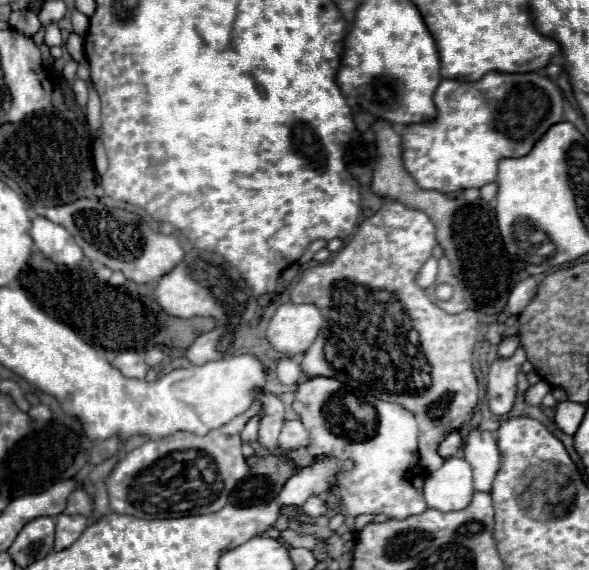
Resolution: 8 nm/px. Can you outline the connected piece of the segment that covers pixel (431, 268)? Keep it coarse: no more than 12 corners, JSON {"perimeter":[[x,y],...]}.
{"perimeter":[[437,258],[423,264],[415,276],[421,288],[429,288],[437,280]]}

